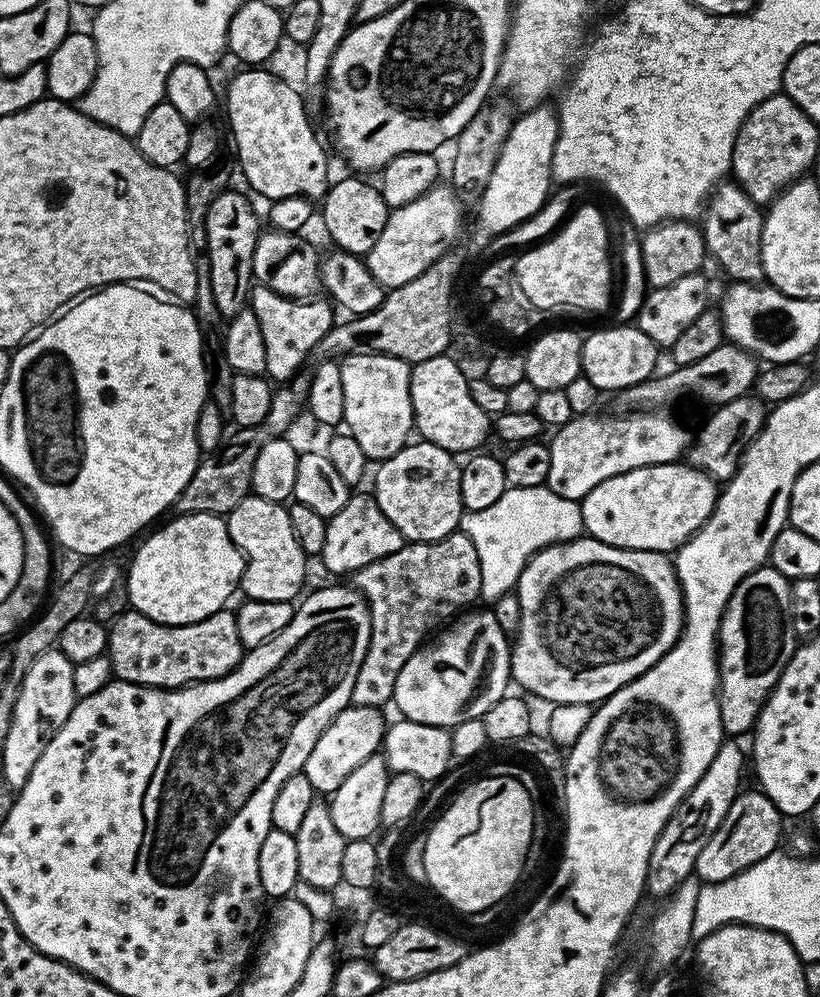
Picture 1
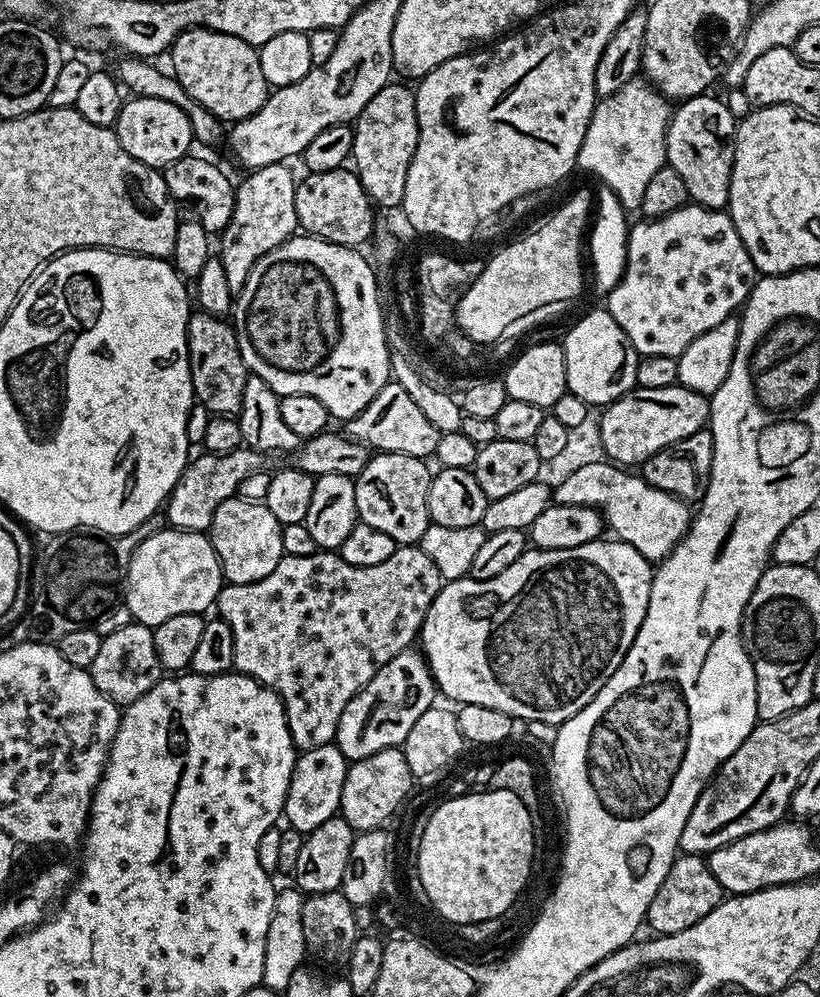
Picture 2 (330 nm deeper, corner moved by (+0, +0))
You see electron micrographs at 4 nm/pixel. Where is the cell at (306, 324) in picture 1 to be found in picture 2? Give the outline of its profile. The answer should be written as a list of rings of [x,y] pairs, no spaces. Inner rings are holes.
[[[281,163],[249,171],[248,177],[235,185],[232,217],[218,236],[218,259],[222,262],[222,270],[226,270],[226,282],[233,294],[242,290],[254,262],[258,262],[262,254],[297,235],[294,194],[298,180],[292,177],[288,167],[287,163]]]

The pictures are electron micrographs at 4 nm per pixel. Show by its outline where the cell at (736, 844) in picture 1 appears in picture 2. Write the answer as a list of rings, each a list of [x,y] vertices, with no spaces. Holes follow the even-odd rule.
[[[677,855],[666,878],[662,878],[662,886],[658,886],[658,894],[654,894],[654,902],[650,902],[646,917],[647,927],[652,927],[653,933],[661,936],[678,934],[682,930],[694,926],[694,922],[702,922],[702,918],[706,918],[706,914],[710,914],[710,910],[714,910],[720,905],[721,899],[722,889],[718,886],[718,878],[714,878],[714,874],[710,874],[708,862],[704,856]]]

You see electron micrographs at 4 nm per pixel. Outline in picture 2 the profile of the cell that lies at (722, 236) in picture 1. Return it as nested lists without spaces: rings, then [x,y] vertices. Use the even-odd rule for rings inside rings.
[[[705,94],[691,96],[689,100],[677,103],[668,122],[668,132],[664,136],[666,146],[667,167],[678,170],[688,191],[689,201],[700,204],[704,208],[727,209],[730,198],[730,174],[734,162],[734,146],[736,145],[736,125],[738,121],[732,117],[730,110],[724,105],[723,99],[718,95]]]

